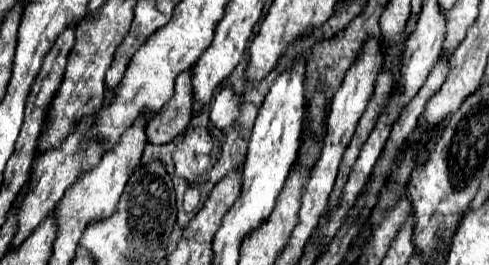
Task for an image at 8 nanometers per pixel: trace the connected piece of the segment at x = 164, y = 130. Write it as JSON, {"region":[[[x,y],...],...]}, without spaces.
{"region":[[[183,72],[175,80],[173,98],[157,112],[145,128],[149,144],[167,144],[179,138],[179,134],[187,128],[193,112],[191,102],[191,74]]]}

